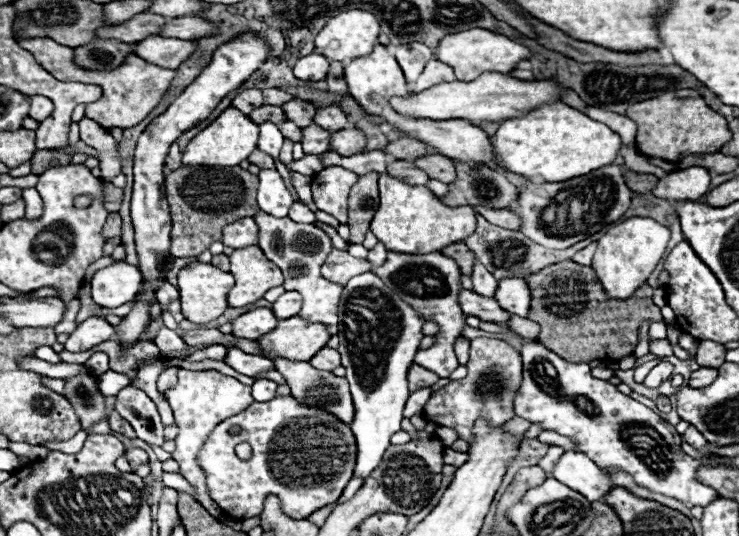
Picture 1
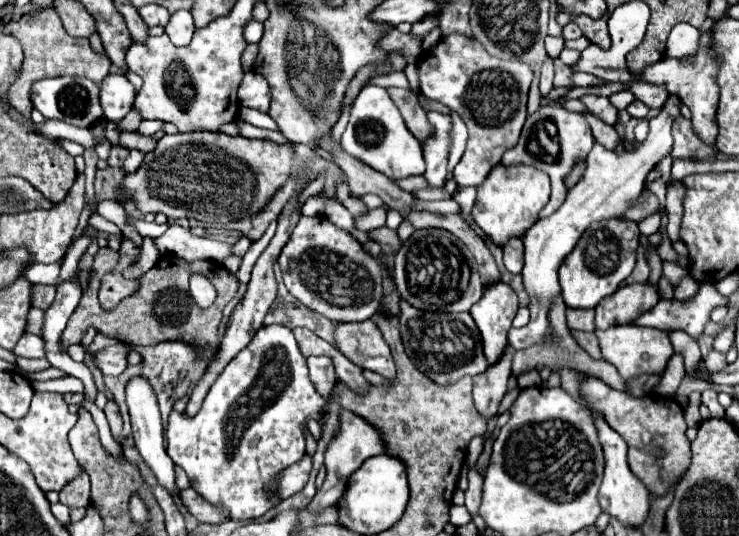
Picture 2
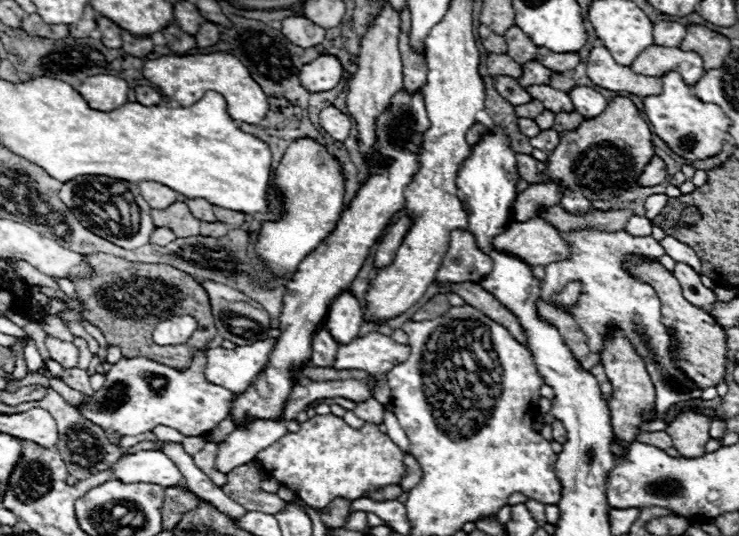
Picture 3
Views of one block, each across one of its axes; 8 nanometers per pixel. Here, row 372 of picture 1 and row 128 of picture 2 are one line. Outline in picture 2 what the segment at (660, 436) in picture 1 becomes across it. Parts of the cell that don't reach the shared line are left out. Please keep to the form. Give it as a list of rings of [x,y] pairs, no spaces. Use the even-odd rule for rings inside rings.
[[[550,104],[550,106],[542,106],[540,110],[536,110],[534,114],[528,116],[516,148],[512,148],[504,154],[502,164],[506,164],[506,166],[508,164],[530,164],[538,170],[544,170],[550,176],[550,180],[552,180],[550,204],[546,204],[538,216],[538,218],[546,218],[546,216],[554,214],[566,198],[568,188],[566,188],[564,180],[570,172],[570,166],[574,166],[578,160],[584,160],[584,156],[592,150],[592,146],[594,146],[594,136],[592,136],[586,116],[582,116],[578,112],[570,112],[570,110],[562,108],[560,104]]]

